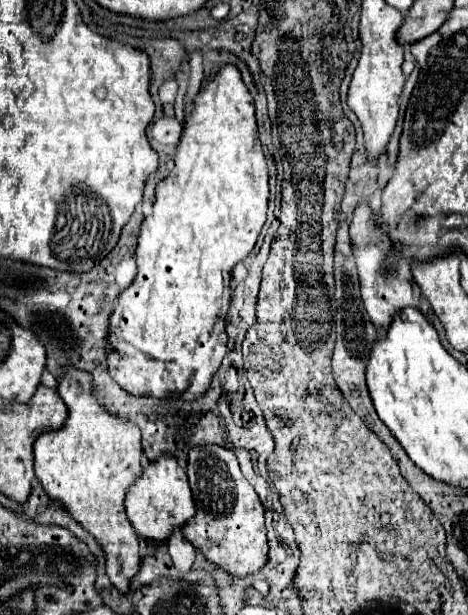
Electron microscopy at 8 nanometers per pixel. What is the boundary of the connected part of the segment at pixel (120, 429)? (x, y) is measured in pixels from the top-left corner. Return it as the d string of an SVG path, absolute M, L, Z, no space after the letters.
M70 369L64 373L64 379L58 383L60 397L64 399L68 407L68 419L62 429L42 433L34 445L34 473L36 479L40 481L44 493L56 501L70 517L84 527L98 545L104 551L106 557L106 575L110 583L122 593L128 595L130 591L130 581L140 569L140 553L138 553L138 537L132 531L132 525L128 523L126 511L124 511L124 497L128 487L142 475L142 445L140 445L140 429L124 419L112 417L106 413L94 399L92 391L92 375L84 371Z

